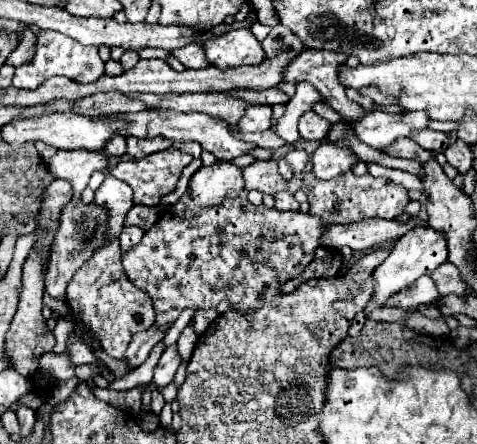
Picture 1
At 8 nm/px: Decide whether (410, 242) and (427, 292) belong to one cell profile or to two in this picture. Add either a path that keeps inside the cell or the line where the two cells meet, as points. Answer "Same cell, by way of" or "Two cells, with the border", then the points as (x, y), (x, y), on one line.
Two cells, with the border (383, 306), (383, 303), (390, 296), (411, 286), (420, 276), (430, 275)

